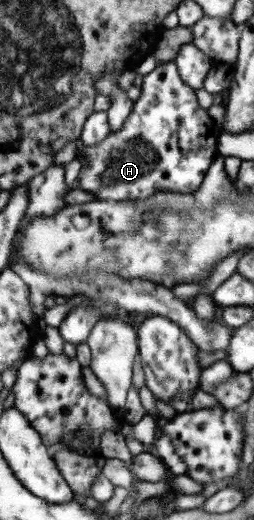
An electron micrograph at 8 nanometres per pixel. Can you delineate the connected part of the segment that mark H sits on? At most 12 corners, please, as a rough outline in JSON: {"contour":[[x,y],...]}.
{"contour":[[173,62],[75,154],[101,201],[189,194],[223,131]]}

